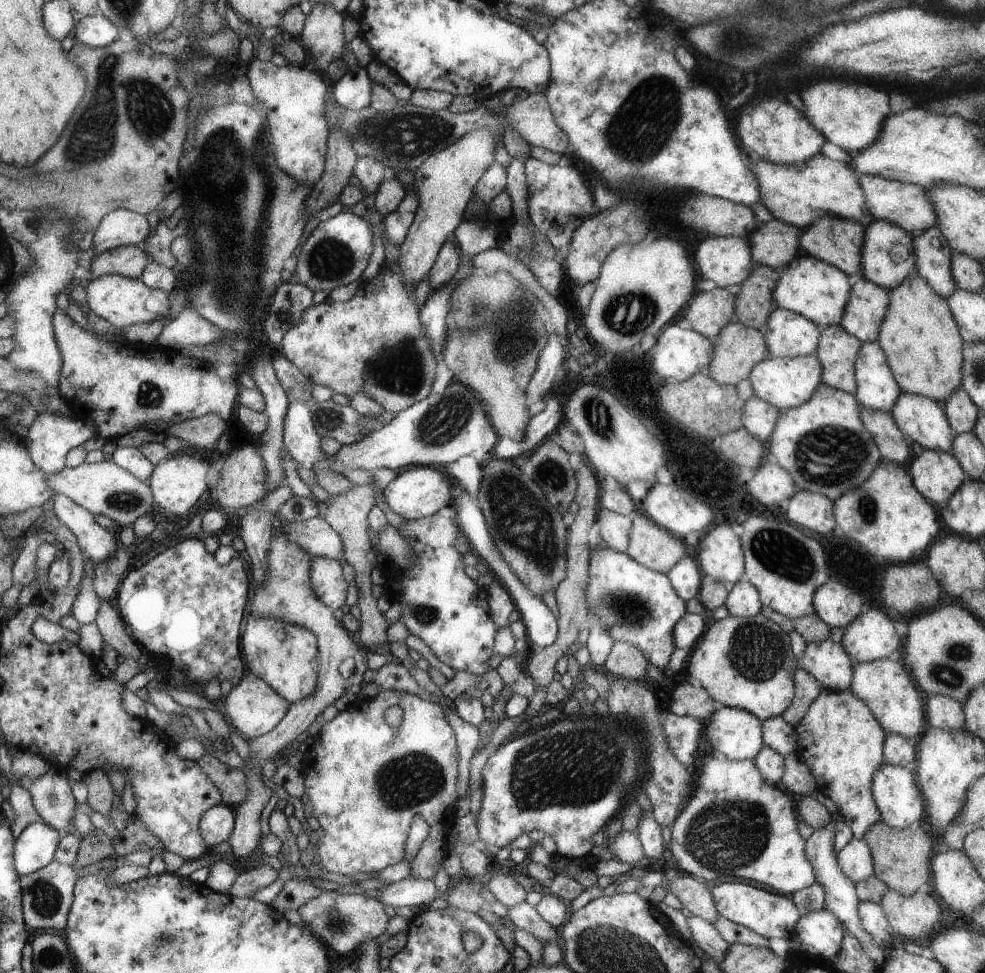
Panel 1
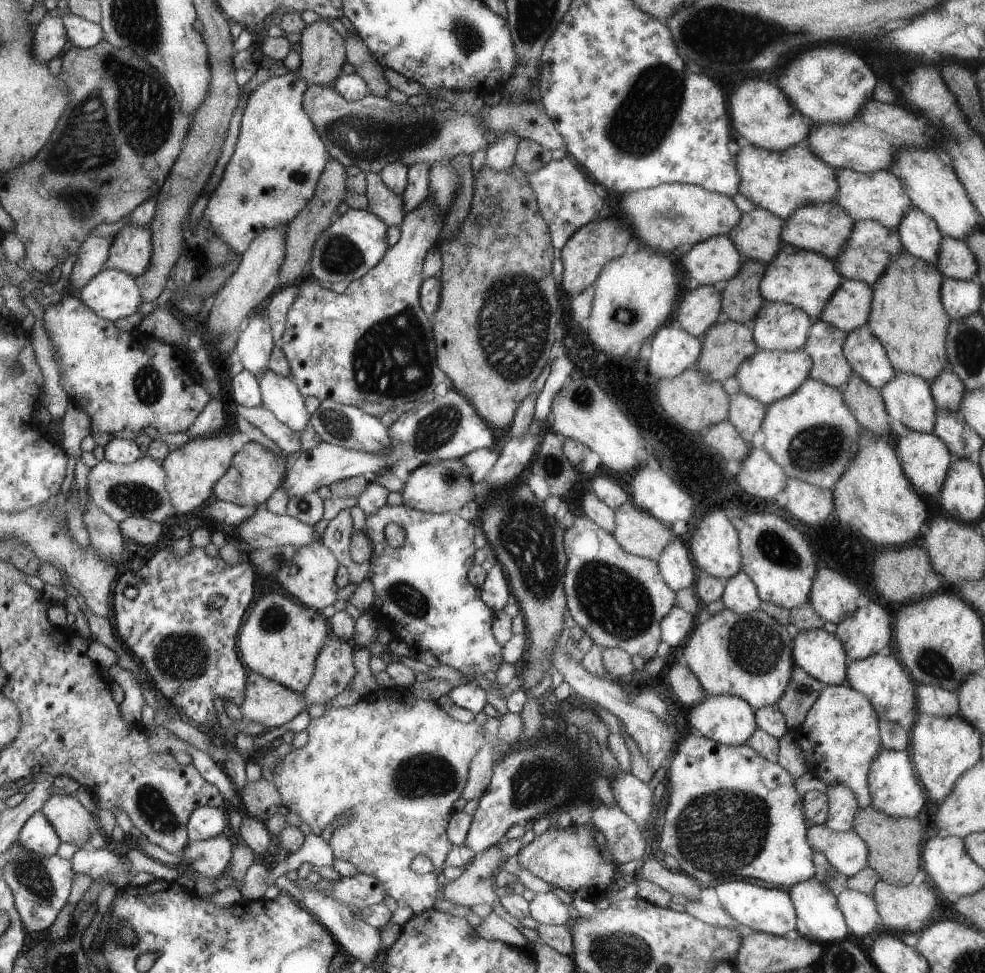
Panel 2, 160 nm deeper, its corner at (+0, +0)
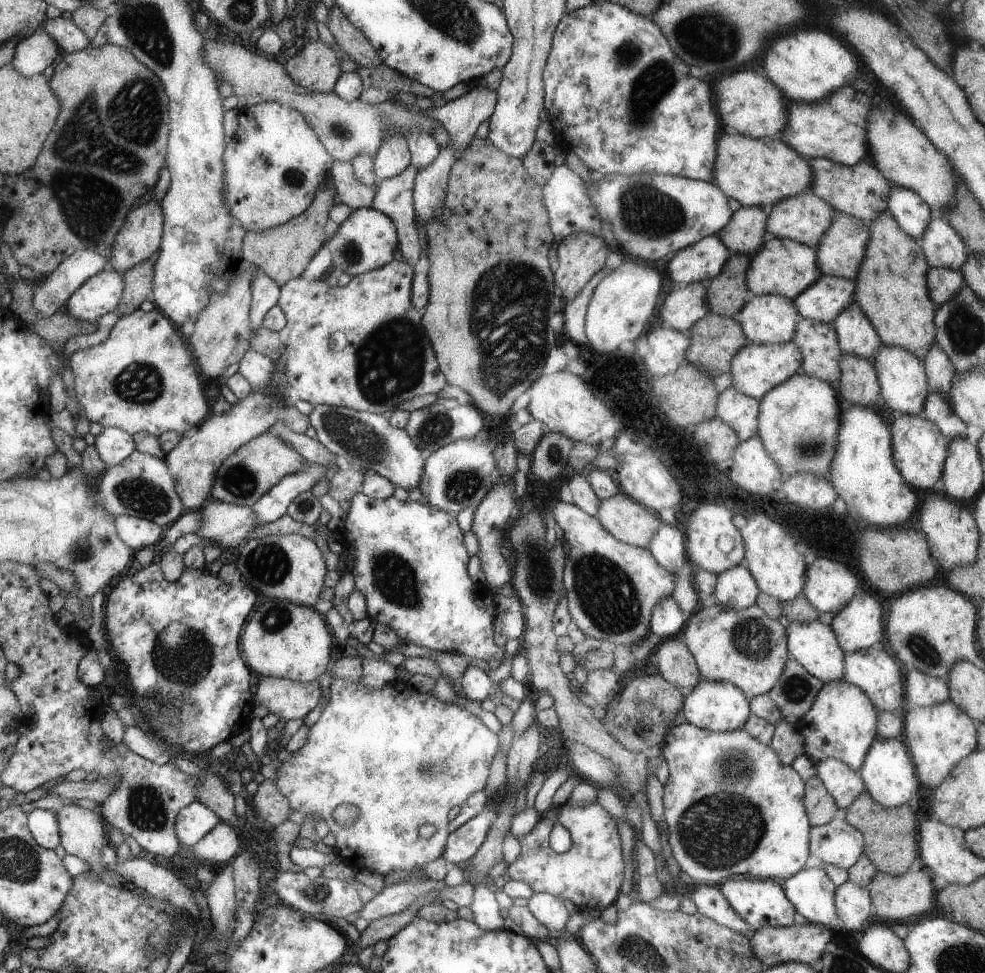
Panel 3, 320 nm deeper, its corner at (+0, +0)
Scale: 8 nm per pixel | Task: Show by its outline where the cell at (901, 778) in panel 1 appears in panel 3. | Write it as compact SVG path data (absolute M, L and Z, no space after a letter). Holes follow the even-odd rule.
M877 737L874 739L858 772L865 790L886 808L908 804L910 799L915 798L920 786L910 753L902 738L882 739Z

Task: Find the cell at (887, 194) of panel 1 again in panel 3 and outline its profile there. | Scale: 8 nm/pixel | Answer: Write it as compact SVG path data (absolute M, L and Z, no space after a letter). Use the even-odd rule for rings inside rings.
M810 158L808 164L814 172L811 192L830 204L837 213L871 223L878 214L888 210L888 199L893 185L882 176L882 172L871 163L869 158L860 160L854 166L842 166L824 158Z

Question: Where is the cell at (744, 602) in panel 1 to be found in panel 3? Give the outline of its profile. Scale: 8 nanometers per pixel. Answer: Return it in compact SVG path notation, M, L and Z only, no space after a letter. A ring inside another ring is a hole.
M743 563L717 576L713 596L727 609L744 610L754 606L760 594L752 574Z

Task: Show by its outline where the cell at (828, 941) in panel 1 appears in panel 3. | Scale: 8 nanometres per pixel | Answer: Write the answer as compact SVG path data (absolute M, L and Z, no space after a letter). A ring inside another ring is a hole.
M815 862L782 881L788 900L808 923L821 924L835 934L842 932L835 907L834 882Z

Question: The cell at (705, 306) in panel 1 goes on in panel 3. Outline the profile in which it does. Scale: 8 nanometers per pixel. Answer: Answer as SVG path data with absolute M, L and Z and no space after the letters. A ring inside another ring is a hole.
M694 283L672 290L659 306L662 323L678 332L690 330L698 320L710 314L706 289L706 283Z

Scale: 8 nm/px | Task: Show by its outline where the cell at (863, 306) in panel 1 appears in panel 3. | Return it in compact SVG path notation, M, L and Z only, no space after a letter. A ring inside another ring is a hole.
M822 275L816 284L800 292L793 302L802 319L830 324L844 308L857 304L856 286L853 281L841 277Z

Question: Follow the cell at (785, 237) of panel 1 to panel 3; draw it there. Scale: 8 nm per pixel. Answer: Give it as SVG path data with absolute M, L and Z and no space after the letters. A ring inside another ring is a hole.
M741 207L717 236L731 254L752 258L769 237L766 231L768 213L764 207Z

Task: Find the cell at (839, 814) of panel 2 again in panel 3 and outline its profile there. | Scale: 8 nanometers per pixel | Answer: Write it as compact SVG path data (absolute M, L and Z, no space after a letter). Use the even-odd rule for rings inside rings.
M825 758L816 764L816 768L817 775L840 808L840 814L859 794L866 791L860 773L837 758Z

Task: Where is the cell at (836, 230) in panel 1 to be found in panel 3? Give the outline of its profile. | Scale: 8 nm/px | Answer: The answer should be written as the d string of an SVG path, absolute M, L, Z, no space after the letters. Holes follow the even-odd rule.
M811 191L786 198L786 200L771 206L768 212L766 231L769 236L780 238L780 240L794 240L798 244L804 244L812 248L818 248L824 232L832 226L834 216L837 214L837 211L830 204L815 196Z

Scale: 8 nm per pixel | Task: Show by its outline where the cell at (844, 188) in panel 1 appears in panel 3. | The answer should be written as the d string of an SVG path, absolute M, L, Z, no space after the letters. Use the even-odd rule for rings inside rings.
M723 129L716 144L716 164L714 164L714 184L726 197L738 200L742 207L764 207L804 194L812 190L814 172L808 159L800 156L780 138L754 140L738 132Z

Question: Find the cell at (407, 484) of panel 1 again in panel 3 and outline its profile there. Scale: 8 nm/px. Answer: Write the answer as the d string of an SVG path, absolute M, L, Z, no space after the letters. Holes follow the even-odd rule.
M476 436L472 440L456 440L434 452L425 459L422 480L418 484L424 496L421 502L450 515L458 515L466 508L475 510L484 496L492 490L496 479L497 465L493 454L495 448L492 440L482 442L482 438Z

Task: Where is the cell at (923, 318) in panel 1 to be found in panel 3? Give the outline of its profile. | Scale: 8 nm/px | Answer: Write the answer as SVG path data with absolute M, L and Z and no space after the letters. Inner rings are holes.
M886 211L870 223L870 240L860 264L856 286L856 303L864 312L886 346L908 350L921 361L936 343L934 317L936 307L929 298L927 276L930 266L918 241L908 236Z

